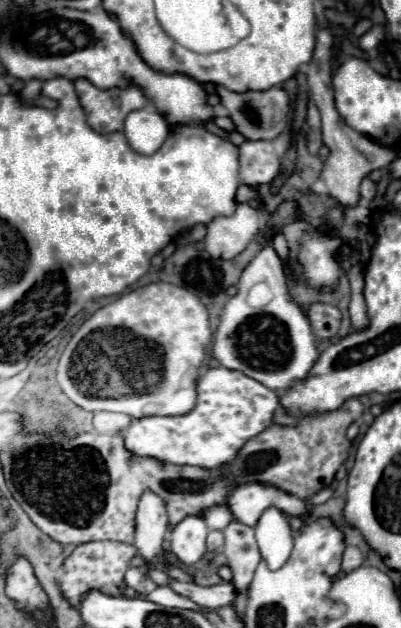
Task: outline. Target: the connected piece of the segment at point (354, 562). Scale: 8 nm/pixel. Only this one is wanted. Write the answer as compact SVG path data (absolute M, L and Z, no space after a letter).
M346 547L344 553L342 553L340 569L342 569L342 573L350 573L350 571L358 569L358 567L362 565L362 561L364 561L364 557L362 557L360 549L356 549L356 547Z

